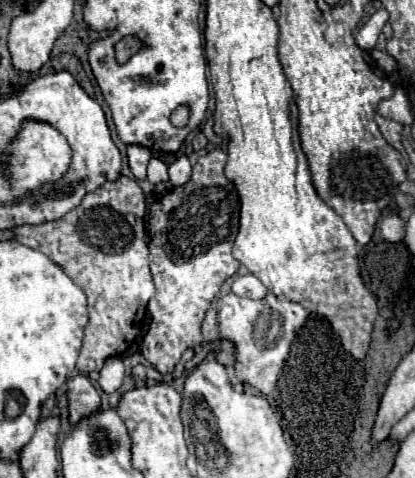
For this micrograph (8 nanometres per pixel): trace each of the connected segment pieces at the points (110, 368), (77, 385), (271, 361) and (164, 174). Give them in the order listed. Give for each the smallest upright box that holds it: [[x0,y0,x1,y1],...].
[[98,358,126,394],[68,376,100,424],[218,294,308,394],[148,158,168,184]]

